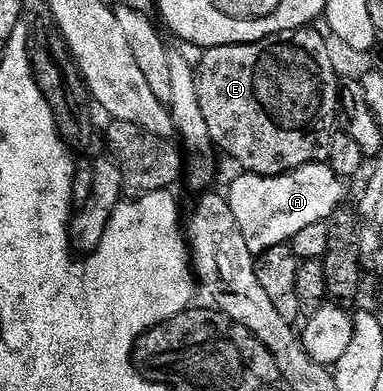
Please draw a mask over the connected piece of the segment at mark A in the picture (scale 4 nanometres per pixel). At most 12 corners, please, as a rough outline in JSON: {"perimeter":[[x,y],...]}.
{"perimeter":[[327,163],[251,172],[229,200],[249,251],[288,244],[344,204]]}

